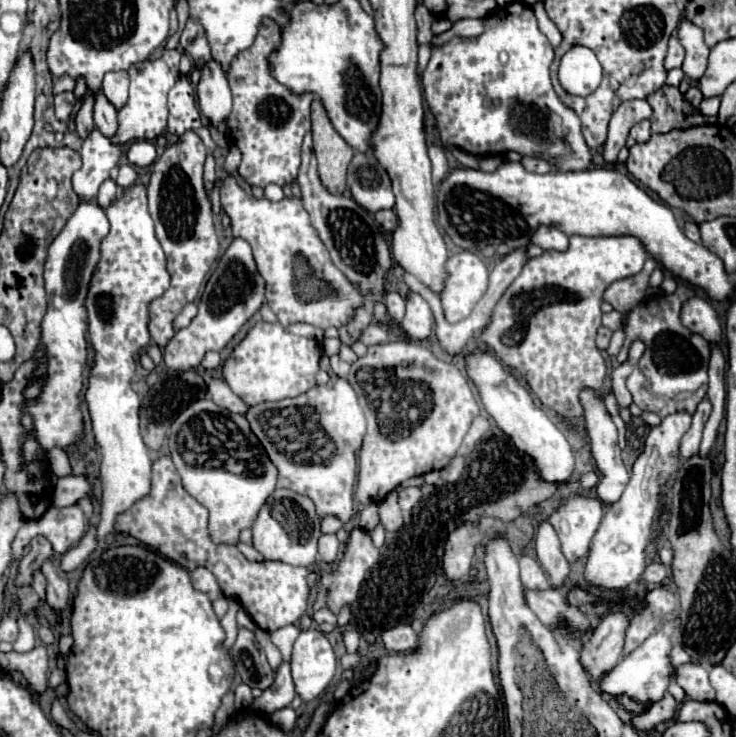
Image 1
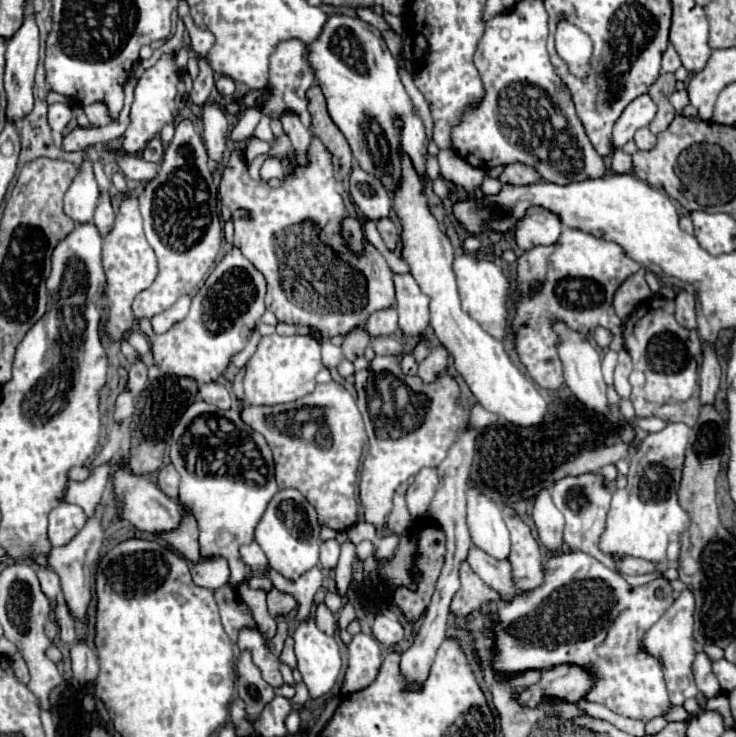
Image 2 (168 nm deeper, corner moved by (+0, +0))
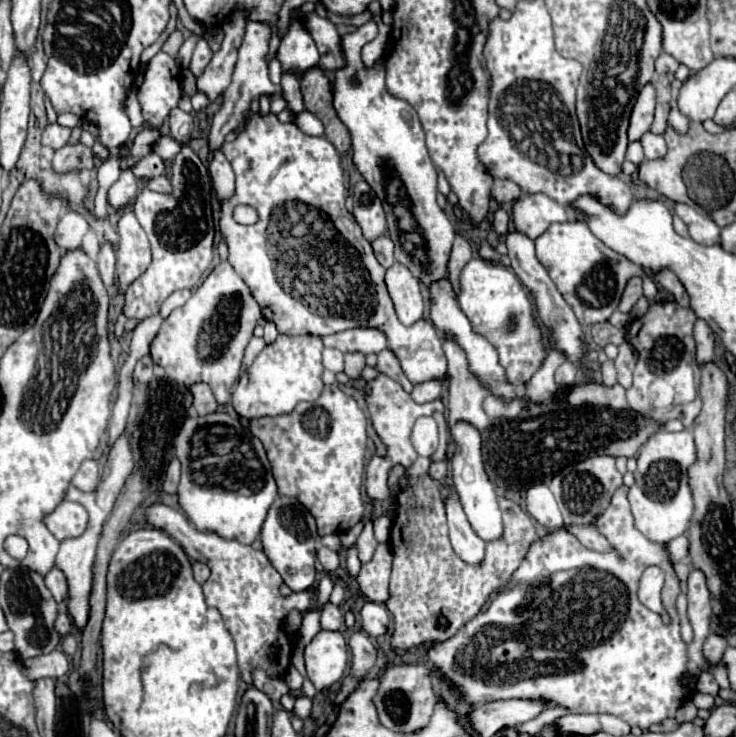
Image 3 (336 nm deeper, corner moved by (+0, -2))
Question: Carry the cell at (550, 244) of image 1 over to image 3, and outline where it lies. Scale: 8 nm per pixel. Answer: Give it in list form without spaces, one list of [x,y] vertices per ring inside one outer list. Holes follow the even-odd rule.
[[[545,193],[523,195],[513,203],[513,225],[529,239],[537,239],[549,229],[549,225],[565,221],[567,209]]]

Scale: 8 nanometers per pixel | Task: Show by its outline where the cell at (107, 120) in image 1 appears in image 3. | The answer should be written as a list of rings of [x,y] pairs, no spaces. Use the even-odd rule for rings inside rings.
[[[159,175],[159,177],[153,177],[153,179],[147,179],[143,181],[143,185],[151,191],[159,191],[159,193],[171,193],[171,185],[169,185],[169,179],[165,175]]]

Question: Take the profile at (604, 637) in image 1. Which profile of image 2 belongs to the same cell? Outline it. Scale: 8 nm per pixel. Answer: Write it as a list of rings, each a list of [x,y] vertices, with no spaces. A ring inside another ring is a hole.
[[[559,665],[551,671],[541,673],[539,683],[531,687],[531,691],[523,691],[519,695],[519,703],[523,707],[535,707],[543,695],[551,695],[551,699],[567,699],[567,703],[577,703],[585,699],[585,693],[593,687],[593,677],[575,665]]]

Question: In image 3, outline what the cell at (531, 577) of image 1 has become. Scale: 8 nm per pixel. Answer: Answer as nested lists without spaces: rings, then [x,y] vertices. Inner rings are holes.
[[[419,457],[411,469],[407,469],[407,481],[403,483],[401,493],[397,493],[397,511],[391,527],[391,549],[393,549],[393,573],[391,573],[391,585],[389,585],[389,599],[387,609],[395,617],[395,633],[391,637],[391,645],[397,649],[411,649],[421,643],[433,643],[433,641],[447,641],[453,637],[469,619],[473,619],[487,603],[487,599],[503,589],[521,561],[525,559],[529,547],[537,541],[537,533],[533,527],[533,519],[513,501],[499,499],[499,507],[503,511],[503,523],[505,533],[499,541],[487,543],[487,557],[481,567],[473,567],[463,563],[449,541],[449,529],[445,525],[445,505],[439,497],[439,483],[431,481],[427,477],[427,465],[431,461],[427,457]]]

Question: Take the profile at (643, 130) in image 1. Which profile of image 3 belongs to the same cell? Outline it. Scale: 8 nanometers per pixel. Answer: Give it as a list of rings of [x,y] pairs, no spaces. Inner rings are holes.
[[[645,133],[641,137],[641,145],[645,149],[645,159],[657,159],[663,157],[663,153],[667,153],[667,145],[663,135],[655,135],[655,133]]]

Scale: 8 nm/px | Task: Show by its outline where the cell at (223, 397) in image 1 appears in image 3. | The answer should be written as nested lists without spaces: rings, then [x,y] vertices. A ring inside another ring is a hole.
[[[195,383],[191,385],[191,393],[193,393],[193,407],[197,409],[199,415],[203,413],[213,413],[217,411],[219,403],[211,391],[211,387],[207,383]]]

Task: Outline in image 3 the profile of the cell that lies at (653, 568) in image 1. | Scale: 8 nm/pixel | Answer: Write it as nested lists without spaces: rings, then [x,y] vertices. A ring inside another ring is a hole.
[[[571,525],[571,527],[565,527],[565,529],[569,533],[573,533],[591,551],[597,551],[597,553],[613,551],[613,547],[609,545],[609,541],[593,525]]]

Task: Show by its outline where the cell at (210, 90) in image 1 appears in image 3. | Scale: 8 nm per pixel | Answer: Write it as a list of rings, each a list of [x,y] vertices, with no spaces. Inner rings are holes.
[[[213,149],[211,155],[213,155],[213,159],[209,163],[209,175],[213,179],[213,187],[219,195],[219,199],[227,199],[227,197],[231,197],[231,193],[235,189],[233,169],[221,149]]]

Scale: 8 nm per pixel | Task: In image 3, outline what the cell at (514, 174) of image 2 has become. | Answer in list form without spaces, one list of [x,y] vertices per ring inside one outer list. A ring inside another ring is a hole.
[[[495,179],[491,195],[497,199],[499,205],[503,205],[503,203],[513,203],[515,199],[519,199],[523,195],[523,191],[521,191],[521,187],[515,181]]]

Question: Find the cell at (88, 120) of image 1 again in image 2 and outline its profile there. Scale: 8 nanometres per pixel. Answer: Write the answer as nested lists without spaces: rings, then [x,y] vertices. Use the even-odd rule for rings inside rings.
[[[130,78],[124,86],[124,107],[119,115],[119,121],[109,123],[105,127],[93,127],[93,129],[81,129],[77,127],[75,131],[71,131],[65,139],[61,149],[63,151],[85,151],[87,147],[99,147],[99,145],[109,145],[113,141],[119,141],[125,133],[125,129],[129,127],[129,113],[134,100],[134,89],[138,83],[138,79]]]

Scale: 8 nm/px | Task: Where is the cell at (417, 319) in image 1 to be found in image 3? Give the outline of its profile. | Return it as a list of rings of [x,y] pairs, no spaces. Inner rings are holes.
[[[395,263],[387,269],[385,283],[389,289],[389,295],[395,303],[397,317],[403,325],[413,325],[423,319],[425,315],[425,299],[421,293],[421,283],[413,273],[401,265]]]

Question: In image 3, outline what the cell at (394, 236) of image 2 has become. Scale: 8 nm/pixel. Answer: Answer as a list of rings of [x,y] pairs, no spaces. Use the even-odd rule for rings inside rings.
[[[381,235],[373,241],[373,249],[375,249],[375,257],[379,259],[379,263],[383,267],[391,267],[395,263],[395,257],[393,257],[393,241],[387,237],[387,235]]]

